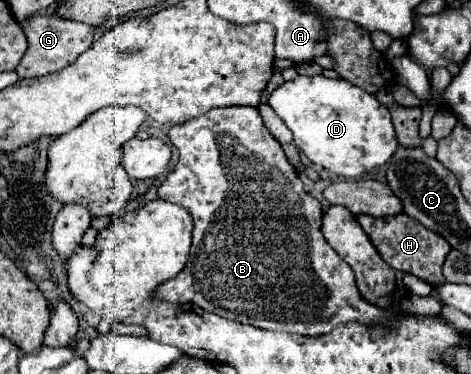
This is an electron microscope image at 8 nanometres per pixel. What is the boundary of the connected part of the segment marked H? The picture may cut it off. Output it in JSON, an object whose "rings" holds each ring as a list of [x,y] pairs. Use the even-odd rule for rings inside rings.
{"rings":[[[400,213],[400,215],[394,215],[394,217],[382,217],[382,219],[374,219],[374,217],[368,217],[368,215],[358,215],[358,223],[368,233],[370,241],[374,243],[374,247],[378,249],[382,259],[388,265],[392,265],[394,269],[398,269],[402,273],[416,275],[424,281],[428,279],[428,283],[432,287],[442,285],[442,281],[446,281],[444,275],[442,275],[442,263],[444,263],[444,259],[450,251],[450,245],[442,235],[426,229],[422,223],[414,221],[406,213]]]}

